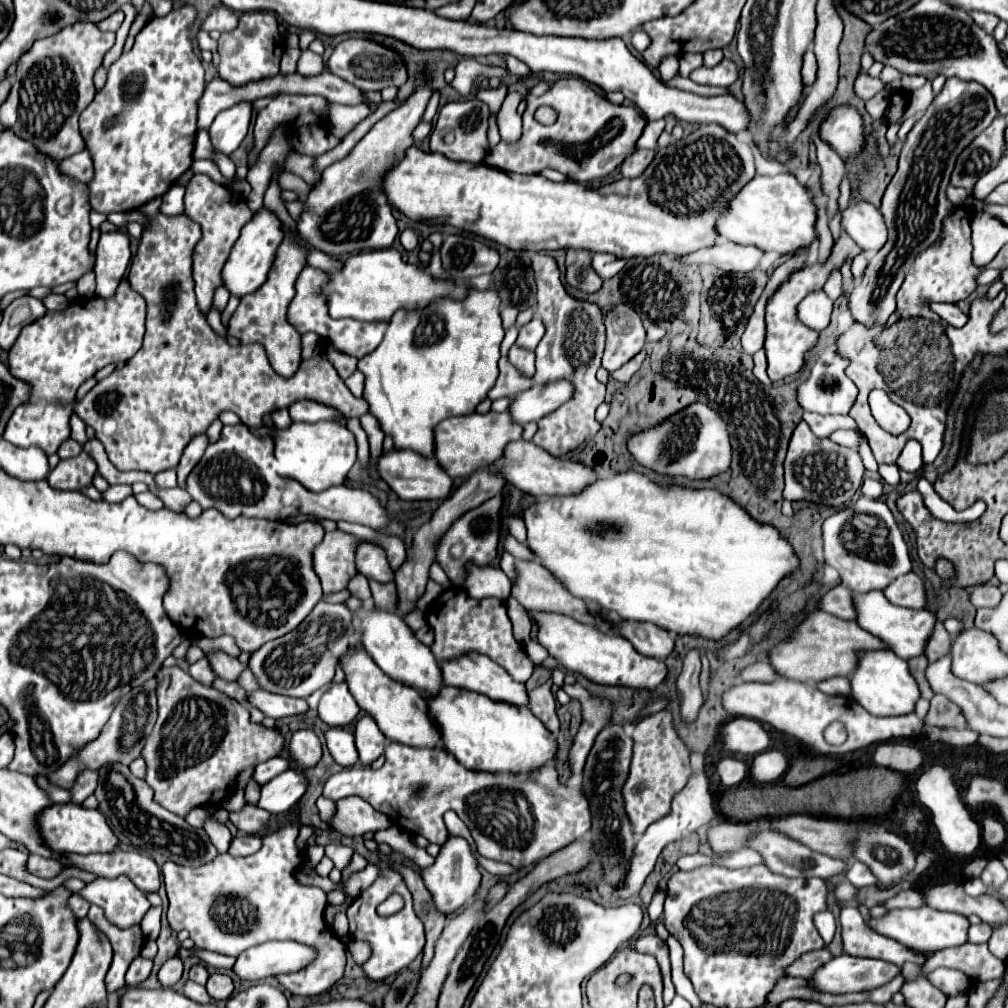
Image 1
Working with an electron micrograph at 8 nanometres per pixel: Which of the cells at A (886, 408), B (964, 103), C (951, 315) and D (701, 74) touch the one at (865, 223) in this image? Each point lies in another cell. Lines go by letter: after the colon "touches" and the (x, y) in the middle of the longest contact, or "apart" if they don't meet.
A: apart
B: touches (886, 228)
C: apart
D: apart

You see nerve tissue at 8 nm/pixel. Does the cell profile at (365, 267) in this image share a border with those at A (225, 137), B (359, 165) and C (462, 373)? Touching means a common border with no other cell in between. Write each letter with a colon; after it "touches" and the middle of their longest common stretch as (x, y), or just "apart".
A: apart
B: touches (366, 250)
C: touches (429, 302)

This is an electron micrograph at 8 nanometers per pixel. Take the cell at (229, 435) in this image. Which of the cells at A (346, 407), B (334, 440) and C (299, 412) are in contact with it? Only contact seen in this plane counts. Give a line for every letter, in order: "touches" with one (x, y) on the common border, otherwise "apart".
A: touches (245, 424)
B: touches (295, 478)
C: apart

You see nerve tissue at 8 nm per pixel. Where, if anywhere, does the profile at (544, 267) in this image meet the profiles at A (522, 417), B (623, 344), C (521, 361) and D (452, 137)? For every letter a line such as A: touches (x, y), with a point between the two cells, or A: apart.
A: touches (563, 402)
B: touches (605, 339)
C: touches (535, 362)
D: apart

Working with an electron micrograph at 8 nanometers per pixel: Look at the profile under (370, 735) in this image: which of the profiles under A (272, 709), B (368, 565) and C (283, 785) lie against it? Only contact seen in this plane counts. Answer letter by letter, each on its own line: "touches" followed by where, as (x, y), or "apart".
A: apart
B: apart
C: apart

